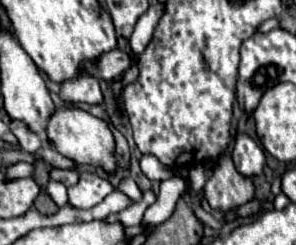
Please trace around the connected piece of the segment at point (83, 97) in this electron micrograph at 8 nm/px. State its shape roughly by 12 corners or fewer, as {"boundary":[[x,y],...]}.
{"boundary":[[76,75],[62,83],[64,103],[102,105],[102,79]]}

